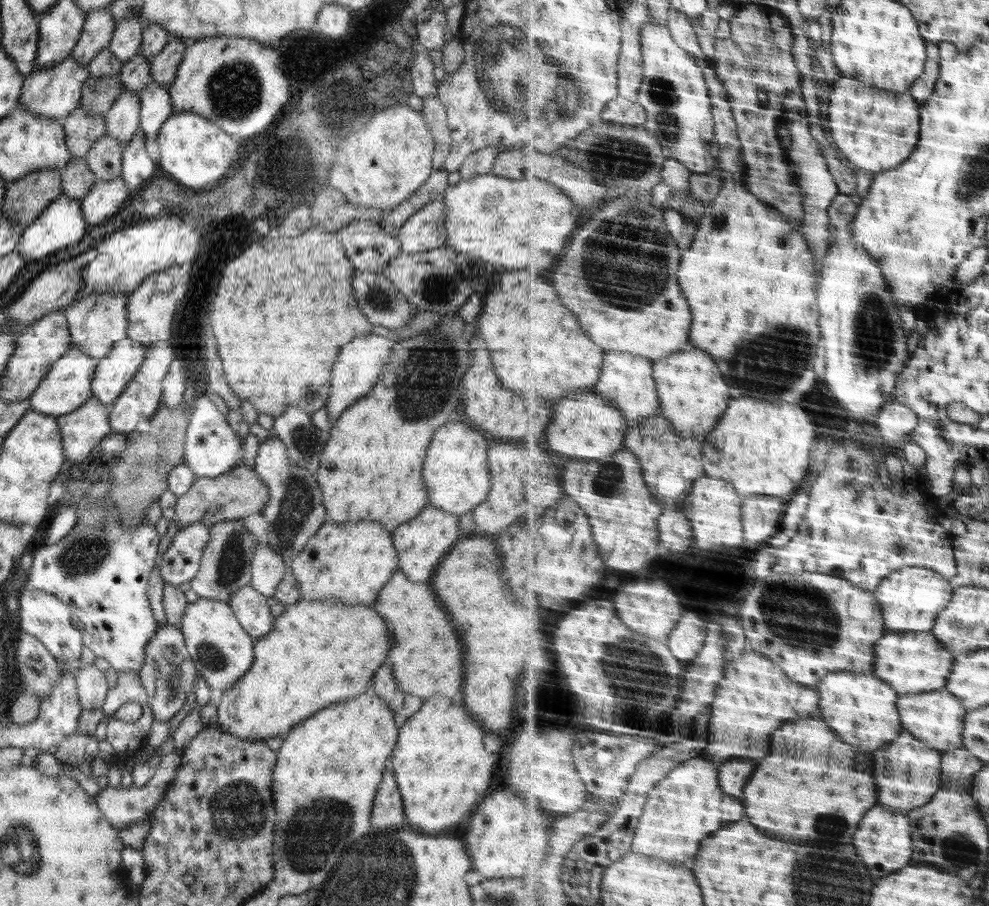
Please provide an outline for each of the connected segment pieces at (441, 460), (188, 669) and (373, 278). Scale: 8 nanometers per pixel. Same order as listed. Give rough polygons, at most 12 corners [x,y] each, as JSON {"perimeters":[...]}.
{"perimeters":[[[434,432],[422,468],[430,506],[461,516],[492,486],[484,434]],[[158,622],[138,672],[154,720],[169,722],[194,690],[184,635]],[[355,271],[368,322],[400,328],[415,314],[382,272]]]}

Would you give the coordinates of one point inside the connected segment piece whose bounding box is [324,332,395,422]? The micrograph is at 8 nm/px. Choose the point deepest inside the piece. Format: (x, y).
(353, 375)

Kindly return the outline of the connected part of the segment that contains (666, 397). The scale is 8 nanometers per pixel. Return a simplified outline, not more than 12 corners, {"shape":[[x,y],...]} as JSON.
{"shape":[[712,353],[655,362],[661,410],[705,443],[732,402]]}

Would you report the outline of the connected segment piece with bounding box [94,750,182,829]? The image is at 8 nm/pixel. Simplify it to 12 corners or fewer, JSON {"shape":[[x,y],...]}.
{"shape":[[181,750],[162,757],[141,787],[108,786],[94,796],[114,828],[150,821],[176,779]]}

